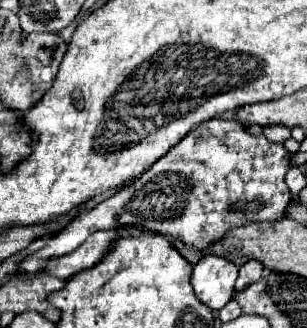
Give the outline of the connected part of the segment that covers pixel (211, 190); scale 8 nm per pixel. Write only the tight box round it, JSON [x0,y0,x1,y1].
[16,118,290,278]

